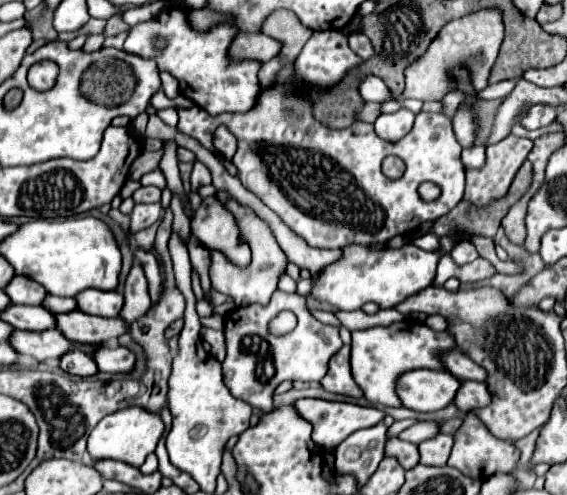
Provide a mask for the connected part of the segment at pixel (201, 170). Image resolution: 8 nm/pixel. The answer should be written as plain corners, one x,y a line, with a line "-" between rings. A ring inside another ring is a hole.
200,161
193,163
193,169
190,176
191,189
190,192
197,192
198,188
203,185
212,183
212,177
209,169

